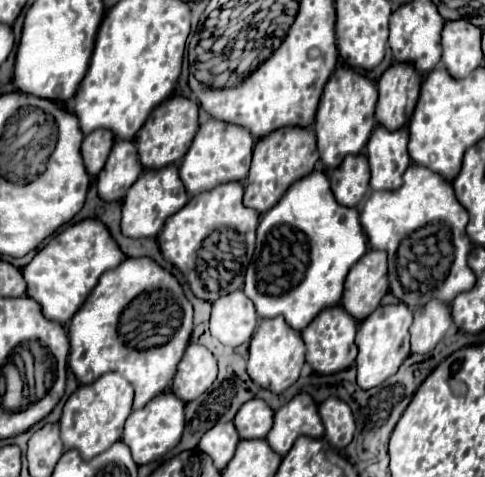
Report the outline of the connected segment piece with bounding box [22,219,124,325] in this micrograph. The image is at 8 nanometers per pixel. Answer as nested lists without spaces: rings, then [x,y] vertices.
[[[80,221],[58,237],[52,239],[24,269],[22,275],[28,283],[26,295],[40,303],[42,313],[50,321],[66,325],[72,315],[82,307],[90,291],[96,287],[102,273],[116,269],[124,259],[124,253],[112,239],[110,231],[100,221]]]

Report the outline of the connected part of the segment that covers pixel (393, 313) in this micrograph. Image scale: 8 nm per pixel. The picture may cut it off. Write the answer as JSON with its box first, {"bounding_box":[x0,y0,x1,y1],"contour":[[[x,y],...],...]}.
{"bounding_box":[356,303,412,389],"contour":[[[402,303],[378,307],[368,319],[364,319],[358,325],[356,369],[358,369],[358,385],[362,389],[382,385],[388,377],[392,377],[400,369],[404,359],[410,357],[410,325],[412,325],[412,309]]]}

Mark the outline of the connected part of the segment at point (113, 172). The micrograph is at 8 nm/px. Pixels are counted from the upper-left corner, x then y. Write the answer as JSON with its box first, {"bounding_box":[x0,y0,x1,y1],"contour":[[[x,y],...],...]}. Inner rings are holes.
{"bounding_box":[96,139,142,201],"contour":[[[118,139],[114,149],[96,179],[98,195],[104,201],[122,201],[126,191],[136,183],[142,173],[142,165],[138,161],[138,151],[132,141]]]}

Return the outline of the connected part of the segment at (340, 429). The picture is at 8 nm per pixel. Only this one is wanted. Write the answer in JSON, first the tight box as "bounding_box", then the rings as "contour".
{"bounding_box":[318,397,356,451],"contour":[[[330,397],[318,407],[318,411],[320,411],[322,423],[326,427],[326,433],[324,433],[326,441],[338,451],[344,449],[352,441],[352,435],[356,429],[350,407],[344,401]]]}

